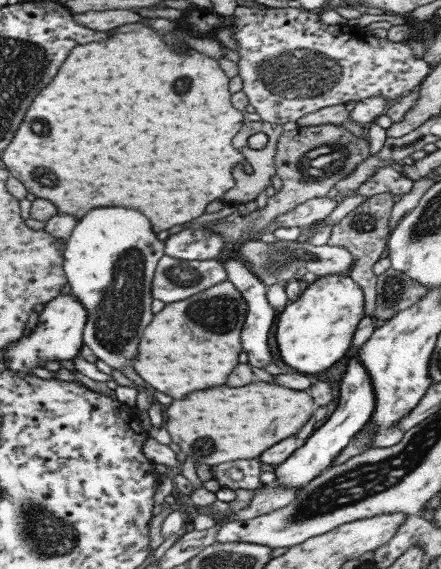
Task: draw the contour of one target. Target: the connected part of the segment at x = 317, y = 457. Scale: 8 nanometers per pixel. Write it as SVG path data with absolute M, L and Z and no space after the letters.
M358 355L348 359L338 393L340 394L338 403L336 403L336 409L330 413L330 417L313 430L301 447L294 450L280 465L271 468L276 476L273 484L286 489L303 488L314 477L330 467L330 463L338 457L338 453L350 443L353 436L357 435L370 419L374 408L371 379L367 377L366 369L362 367Z

